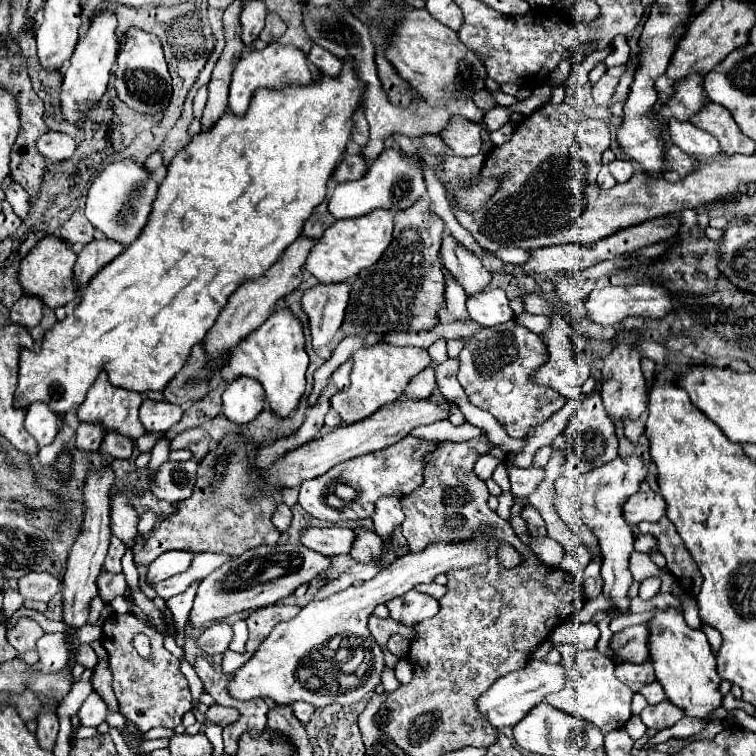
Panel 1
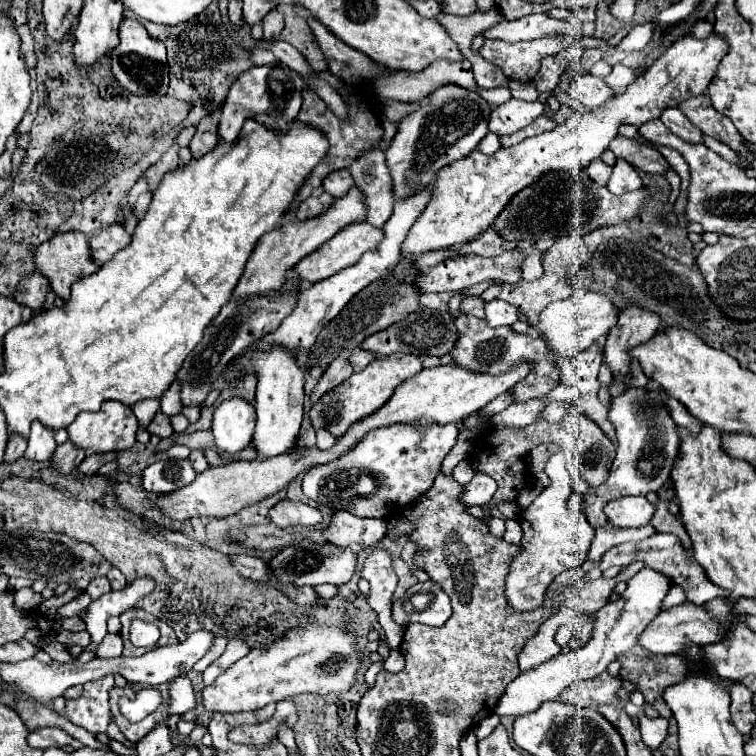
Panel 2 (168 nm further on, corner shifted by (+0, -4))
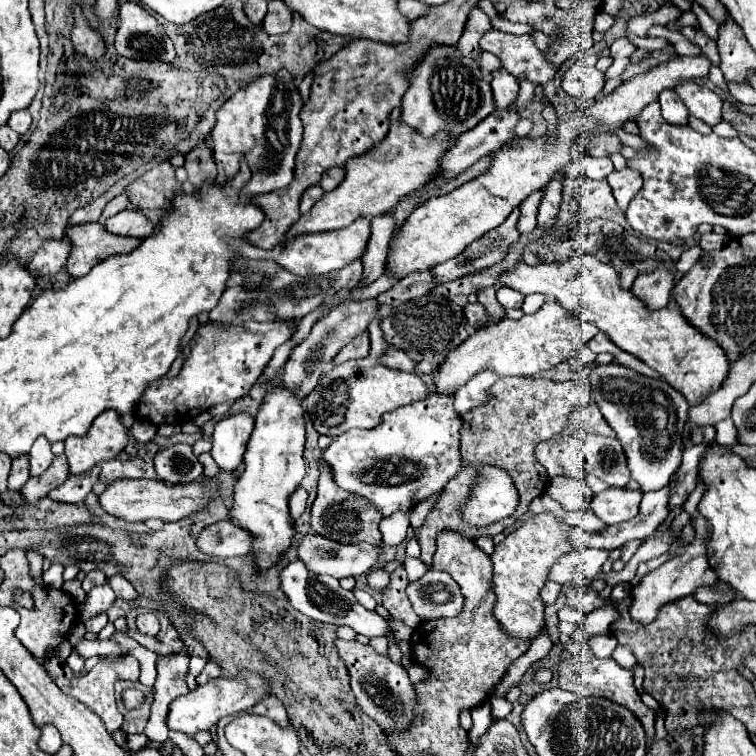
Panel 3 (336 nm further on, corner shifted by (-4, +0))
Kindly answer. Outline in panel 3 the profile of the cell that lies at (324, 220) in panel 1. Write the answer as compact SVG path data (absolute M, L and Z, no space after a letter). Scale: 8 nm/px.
M315 185L315 187L309 187L305 193L303 193L303 197L301 197L301 213L307 213L321 197L323 197L323 189L319 187L319 185Z

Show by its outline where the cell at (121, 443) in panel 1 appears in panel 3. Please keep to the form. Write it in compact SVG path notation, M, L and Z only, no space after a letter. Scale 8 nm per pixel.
M93 467L93 471L87 471L85 475L69 475L63 485L49 491L49 497L63 503L83 503L97 479L99 467Z

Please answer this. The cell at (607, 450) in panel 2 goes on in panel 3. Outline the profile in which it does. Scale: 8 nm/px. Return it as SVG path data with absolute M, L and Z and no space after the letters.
M587 433L583 447L585 471L597 475L609 487L625 487L629 483L629 471L623 447L613 437Z

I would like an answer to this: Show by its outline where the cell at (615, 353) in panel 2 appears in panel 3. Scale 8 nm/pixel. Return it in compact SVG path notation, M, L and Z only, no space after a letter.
M657 269L653 273L641 273L631 291L645 303L649 311L663 309L669 301L669 293L673 287L673 275L667 269Z

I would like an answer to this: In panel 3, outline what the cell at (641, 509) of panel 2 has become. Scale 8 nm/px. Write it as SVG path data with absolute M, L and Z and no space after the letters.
M607 489L597 493L591 501L593 513L607 525L615 525L621 521L629 521L637 517L639 503L643 499L641 491L629 489Z

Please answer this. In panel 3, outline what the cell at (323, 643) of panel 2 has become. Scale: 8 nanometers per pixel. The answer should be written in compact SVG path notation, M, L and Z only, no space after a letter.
M241 667L237 677L211 679L205 685L197 685L187 695L177 697L169 707L167 725L169 729L193 735L195 731L207 731L209 727L217 725L217 721L225 715L237 715L241 711L249 711L267 697L269 697L269 681L263 675L253 675L253 671L245 671L245 667Z

